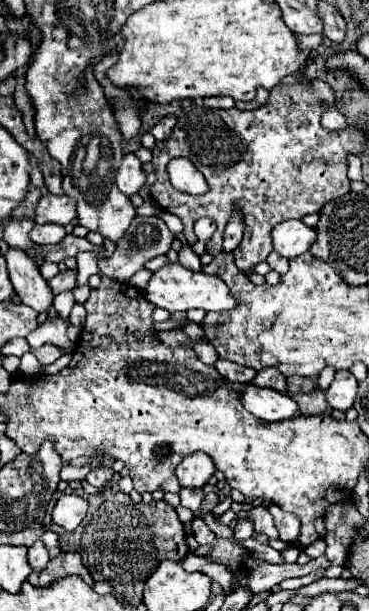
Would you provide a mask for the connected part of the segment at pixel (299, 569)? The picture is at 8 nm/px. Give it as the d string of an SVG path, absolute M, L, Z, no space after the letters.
M247 554L247 558L243 558L243 562L247 562L247 570L249 570L249 584L247 586L253 594L269 592L273 586L277 586L285 578L297 578L297 576L305 576L313 570L319 570L319 568L329 568L329 562L325 556L309 560L305 566L299 566L299 564L267 564L253 554Z

